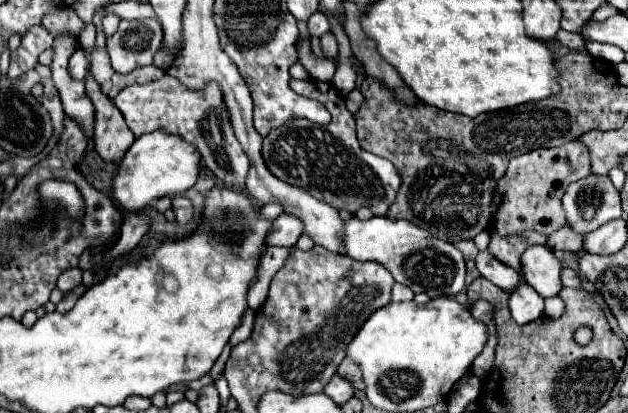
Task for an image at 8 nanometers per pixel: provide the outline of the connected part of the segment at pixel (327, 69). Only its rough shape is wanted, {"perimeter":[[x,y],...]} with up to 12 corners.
{"perimeter":[[302,42],[298,58],[314,80],[330,82],[336,66],[316,58],[310,42]]}

